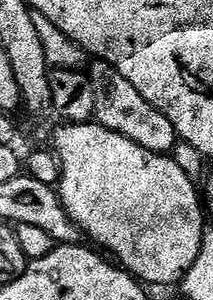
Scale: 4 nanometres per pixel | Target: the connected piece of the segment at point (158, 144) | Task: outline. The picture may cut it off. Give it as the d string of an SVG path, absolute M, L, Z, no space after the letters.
M93 60L92 69L87 70L90 83L94 87L94 121L118 135L130 139L130 143L138 143L138 147L146 147L146 151L154 151L165 155L171 154L178 140L174 127L162 111L158 111L138 91L134 91L134 83L127 81L112 65L105 61Z

